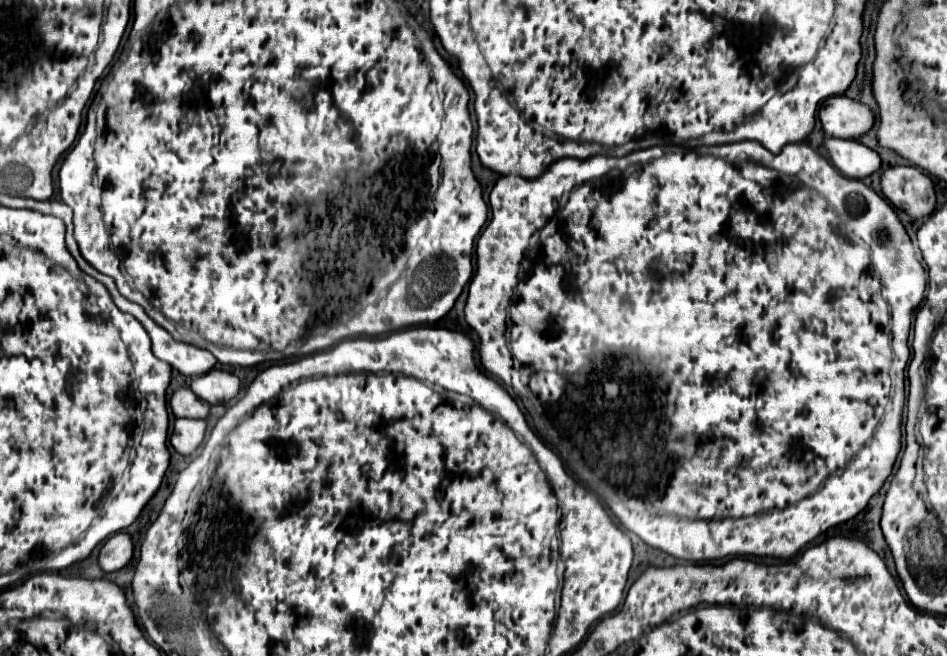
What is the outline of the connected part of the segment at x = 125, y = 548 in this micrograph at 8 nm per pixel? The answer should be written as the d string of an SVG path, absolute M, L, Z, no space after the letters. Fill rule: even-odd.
M113 534L99 552L99 566L103 572L115 572L121 570L133 556L133 544L129 534Z

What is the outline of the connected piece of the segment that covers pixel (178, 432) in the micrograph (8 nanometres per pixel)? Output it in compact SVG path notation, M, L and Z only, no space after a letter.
M177 418L173 426L173 434L169 438L171 446L183 454L189 456L197 450L197 446L203 442L205 436L205 420L191 420L191 418Z

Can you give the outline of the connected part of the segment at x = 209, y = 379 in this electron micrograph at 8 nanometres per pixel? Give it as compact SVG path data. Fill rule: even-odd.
M209 370L191 382L191 390L209 404L223 404L237 396L239 378L223 370Z

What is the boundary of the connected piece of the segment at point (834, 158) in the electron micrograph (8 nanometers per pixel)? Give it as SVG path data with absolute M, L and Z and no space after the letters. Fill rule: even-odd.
M825 138L823 146L829 152L831 162L849 178L865 178L881 166L879 154L857 140Z

